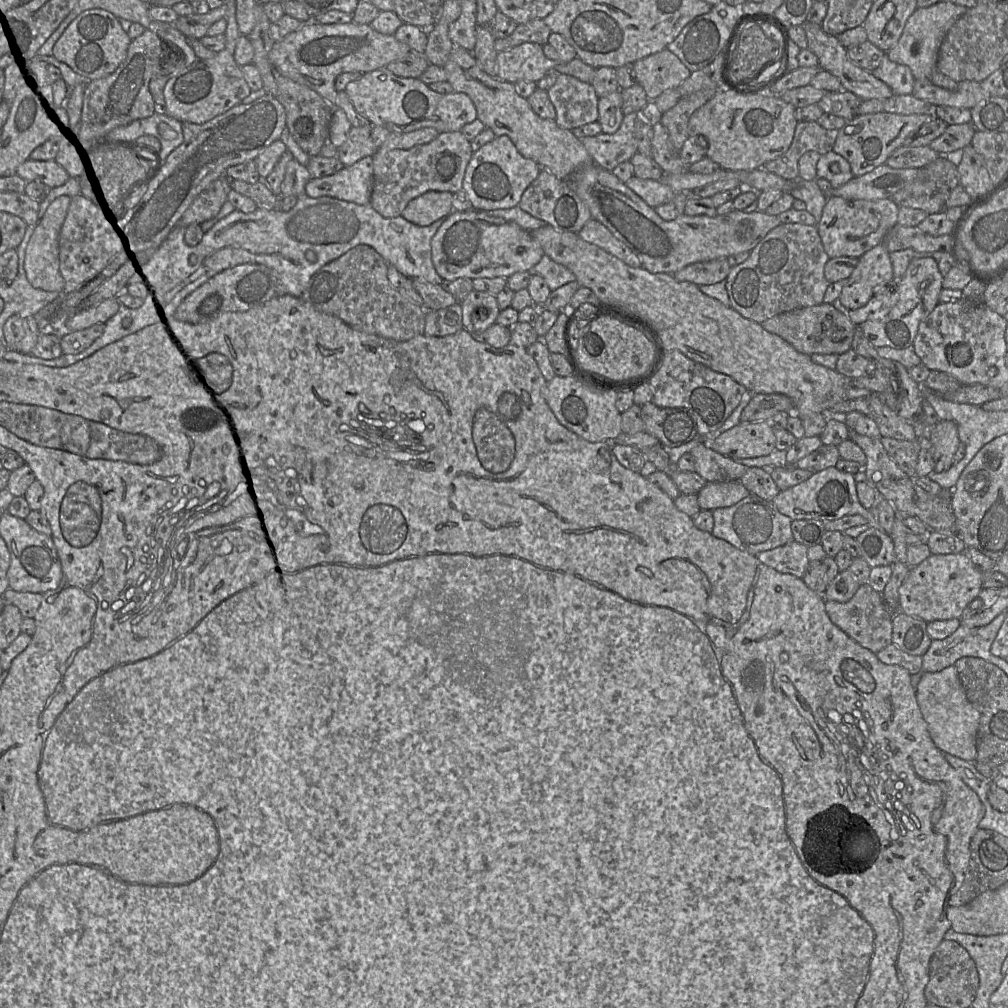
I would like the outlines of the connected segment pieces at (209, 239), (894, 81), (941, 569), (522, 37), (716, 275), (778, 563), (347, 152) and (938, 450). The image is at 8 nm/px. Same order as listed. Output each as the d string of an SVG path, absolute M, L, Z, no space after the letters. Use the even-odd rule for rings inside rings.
M300 196L295 206L289 211L266 210L257 208L254 212L244 213L237 210L227 200L215 217L216 224L204 233L202 240L195 246L186 242L186 227L176 225L167 238L157 248L153 257L147 264L124 281L125 286L134 286L140 294L140 304L134 309L128 307L118 308L117 312L103 324L102 334L85 350L78 354L64 355L46 360L23 354L17 351L7 351L3 360L7 362L25 365L42 365L51 368L65 368L92 355L97 350L117 340L133 334L142 328L156 323L174 313L181 301L192 291L205 283L219 272L241 264L261 264L272 269L278 278L278 291L280 295L291 295L301 297L311 277L325 264L339 258L353 247L366 244L375 249L387 262L394 266L401 274L413 279L419 278L432 284L441 285L443 279L434 268L431 257L431 241L438 228L446 218L441 218L429 226L419 226L409 222L402 216L385 218L381 216L370 204L358 205L356 203L343 201L330 196L312 198ZM307 251L314 251L317 255L315 262L306 258Z
M886 54L881 64L871 73L887 84L894 95L910 95L913 92L915 78L911 69L906 65L891 61Z
M964 553L931 554L910 568L899 588L899 610L926 623L960 618L982 589L982 573Z
M535 19L524 24L518 24L510 36L496 39L494 46L498 53L526 42L544 46L548 43L551 33L550 28L545 24L543 19Z
M727 258L696 262L674 273L678 281L692 282L698 286L716 284L725 281L730 270Z
M794 540L756 555L758 560L780 573L802 578L809 564L808 547Z
M372 126L352 127L345 142L338 147L338 159L343 166L351 166L366 156L373 156L378 148L371 138Z
M939 421L930 431L933 445L934 472L947 471L954 464L954 454L960 444L957 425L953 421Z

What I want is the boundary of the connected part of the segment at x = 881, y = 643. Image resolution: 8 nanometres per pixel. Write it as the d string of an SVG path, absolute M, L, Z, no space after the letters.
M868 583L860 584L853 597L847 602L826 601L825 610L830 620L864 648L874 654L892 643L893 613L882 594Z

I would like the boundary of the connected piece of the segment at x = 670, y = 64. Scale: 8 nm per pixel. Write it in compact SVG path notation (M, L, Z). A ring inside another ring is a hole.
M667 48L633 63L640 84L648 100L658 98L667 90L676 89L691 71Z

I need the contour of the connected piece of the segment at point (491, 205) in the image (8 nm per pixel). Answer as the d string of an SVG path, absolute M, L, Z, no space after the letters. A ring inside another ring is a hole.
M496 136L473 152L462 190L475 210L510 209L519 204L523 192L538 177L541 169L535 161L522 156L508 136Z

